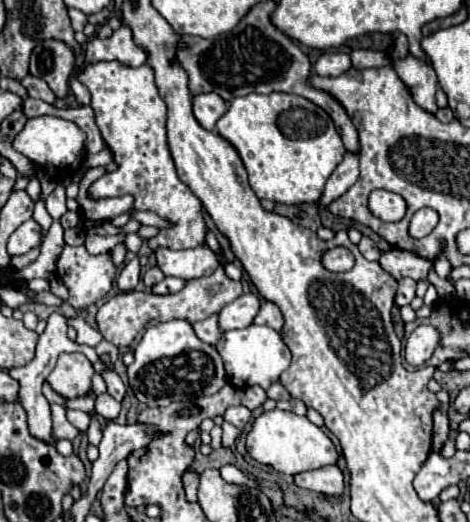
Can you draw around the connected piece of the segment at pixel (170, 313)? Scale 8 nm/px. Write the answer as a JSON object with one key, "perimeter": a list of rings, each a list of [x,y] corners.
{"perimeter":[[[219,267],[211,277],[201,277],[201,279],[191,279],[179,293],[169,293],[169,295],[153,295],[153,293],[143,293],[143,291],[129,291],[129,293],[119,293],[111,297],[97,313],[97,325],[99,333],[113,343],[115,347],[129,347],[131,341],[145,327],[147,321],[173,321],[173,319],[185,319],[189,323],[207,319],[209,315],[219,313],[227,303],[235,301],[243,293],[241,283],[231,281],[223,269]]]}

